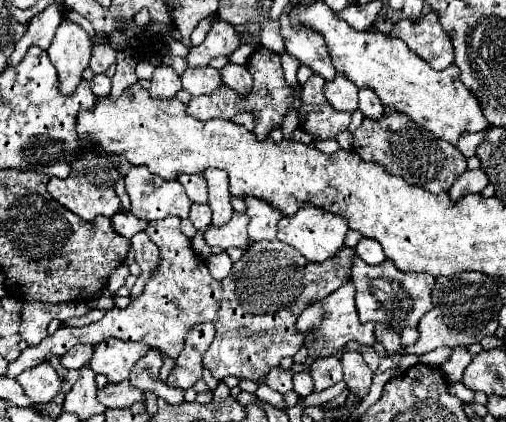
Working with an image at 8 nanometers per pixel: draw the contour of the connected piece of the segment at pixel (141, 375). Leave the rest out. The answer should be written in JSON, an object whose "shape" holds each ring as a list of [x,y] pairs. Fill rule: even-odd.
{"shape":[[[151,349],[141,361],[137,361],[137,365],[131,369],[131,375],[129,375],[129,381],[143,389],[143,391],[151,391],[155,393],[157,397],[165,399],[169,405],[181,405],[185,401],[183,397],[183,389],[177,389],[177,387],[169,387],[165,385],[161,379],[159,379],[159,369],[163,365],[163,359],[159,357],[157,349]]]}

